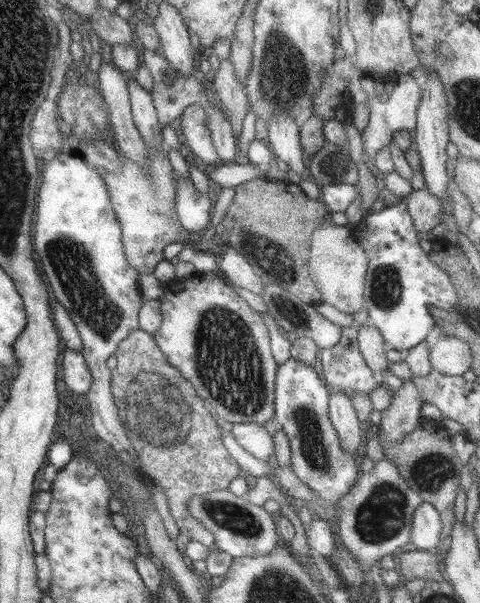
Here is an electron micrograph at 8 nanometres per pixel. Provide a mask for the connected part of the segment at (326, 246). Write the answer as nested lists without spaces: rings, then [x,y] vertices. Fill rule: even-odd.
[[[327,219],[322,226],[316,228],[311,236],[307,269],[311,281],[320,293],[320,302],[327,303],[348,315],[364,307],[362,292],[367,261],[362,247],[352,233],[351,226],[334,226]]]

